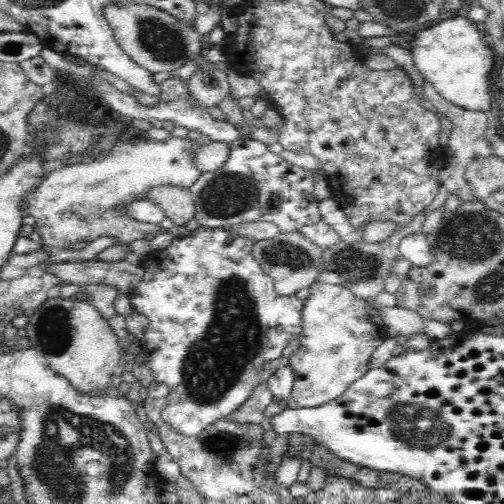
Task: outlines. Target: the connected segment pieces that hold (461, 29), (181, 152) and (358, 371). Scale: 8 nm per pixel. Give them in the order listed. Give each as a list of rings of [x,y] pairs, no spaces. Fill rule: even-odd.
[[[463,12],[418,31],[411,42],[416,68],[444,100],[466,110],[489,112],[491,108],[491,72],[494,51],[478,26]]]
[[[139,134],[134,135],[130,140],[126,140],[124,145],[113,149],[104,159],[66,165],[44,176],[32,190],[28,190],[22,196],[22,215],[36,218],[37,231],[42,238],[41,245],[53,246],[54,250],[70,249],[75,242],[91,242],[100,236],[114,237],[118,239],[117,242],[129,244],[133,240],[147,238],[151,232],[160,234],[165,231],[160,225],[138,223],[124,217],[120,210],[122,206],[142,199],[150,186],[174,184],[189,189],[202,174],[194,168],[194,158],[198,154],[198,149],[195,142],[190,141],[188,137],[170,137],[168,140],[156,141]]]
[[[314,282],[301,308],[300,348],[289,358],[293,385],[286,406],[314,408],[338,398],[370,368],[370,358],[387,338],[385,328],[370,322],[368,301],[356,296],[347,286]]]

